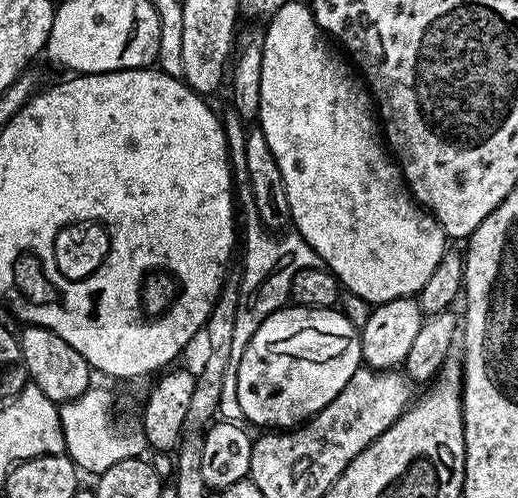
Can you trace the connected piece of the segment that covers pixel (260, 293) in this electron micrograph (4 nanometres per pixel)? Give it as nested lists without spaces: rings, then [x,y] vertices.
[[[242,188],[239,193],[239,217],[245,220],[245,258],[241,261],[239,280],[239,315],[235,315],[235,332],[231,338],[231,359],[227,359],[227,372],[223,375],[223,392],[219,394],[218,414],[232,425],[244,426],[243,407],[239,407],[239,391],[237,390],[237,368],[243,359],[243,351],[247,343],[259,331],[259,327],[272,313],[278,313],[290,304],[291,279],[300,269],[308,269],[318,264],[317,252],[310,247],[301,234],[296,231],[278,235],[268,229],[259,219],[259,211],[253,202],[253,192]]]

